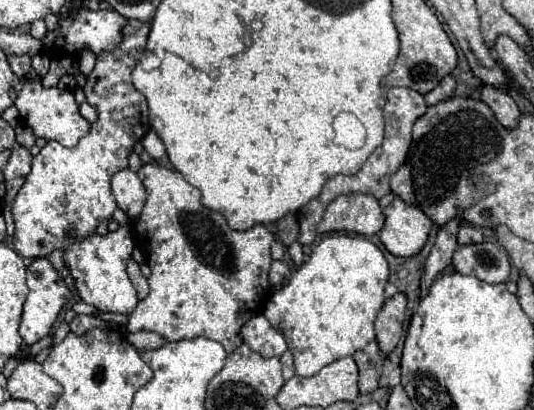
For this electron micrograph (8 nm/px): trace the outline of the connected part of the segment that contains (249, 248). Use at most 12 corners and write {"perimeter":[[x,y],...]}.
{"perimeter":[[139,169],[151,291],[127,331],[231,353],[275,237],[233,231],[175,169]]}

